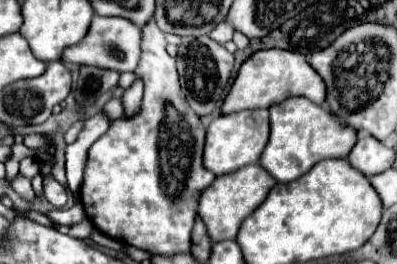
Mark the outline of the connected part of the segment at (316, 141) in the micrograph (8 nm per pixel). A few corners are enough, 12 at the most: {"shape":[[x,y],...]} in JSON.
{"shape":[[308,98],[270,108],[260,164],[292,182],[346,158],[356,130]]}

